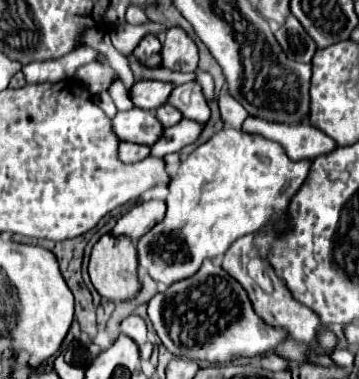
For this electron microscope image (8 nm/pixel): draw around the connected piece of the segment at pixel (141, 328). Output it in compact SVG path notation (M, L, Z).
M130 315L130 317L126 317L126 319L122 321L120 329L122 329L124 335L128 335L130 339L136 341L136 345L140 347L140 357L142 357L142 361L148 361L150 355L152 355L154 345L148 341L148 331L146 331L144 319L138 317L138 315Z

